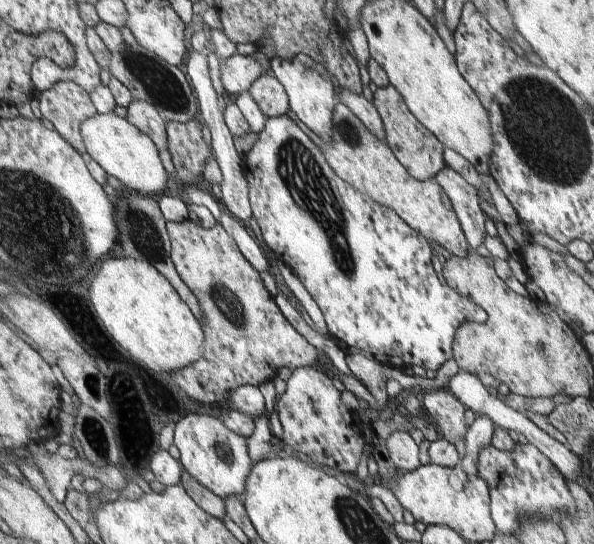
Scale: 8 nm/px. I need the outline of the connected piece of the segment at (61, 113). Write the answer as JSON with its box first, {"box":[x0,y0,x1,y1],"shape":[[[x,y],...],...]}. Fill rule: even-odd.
{"box":[38,81,98,154],"shape":[[[59,81],[51,89],[40,92],[38,99],[41,116],[55,123],[61,137],[79,153],[87,154],[81,125],[98,112],[89,91],[75,81]]]}

